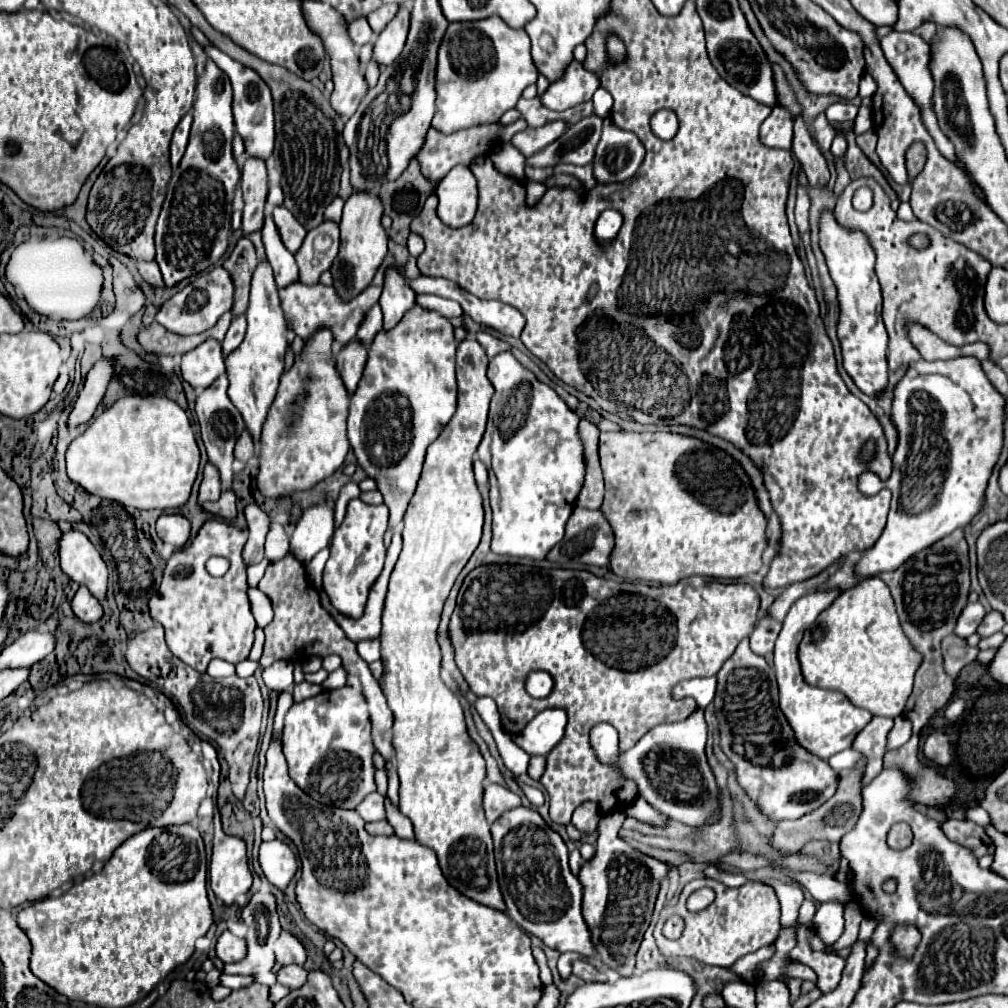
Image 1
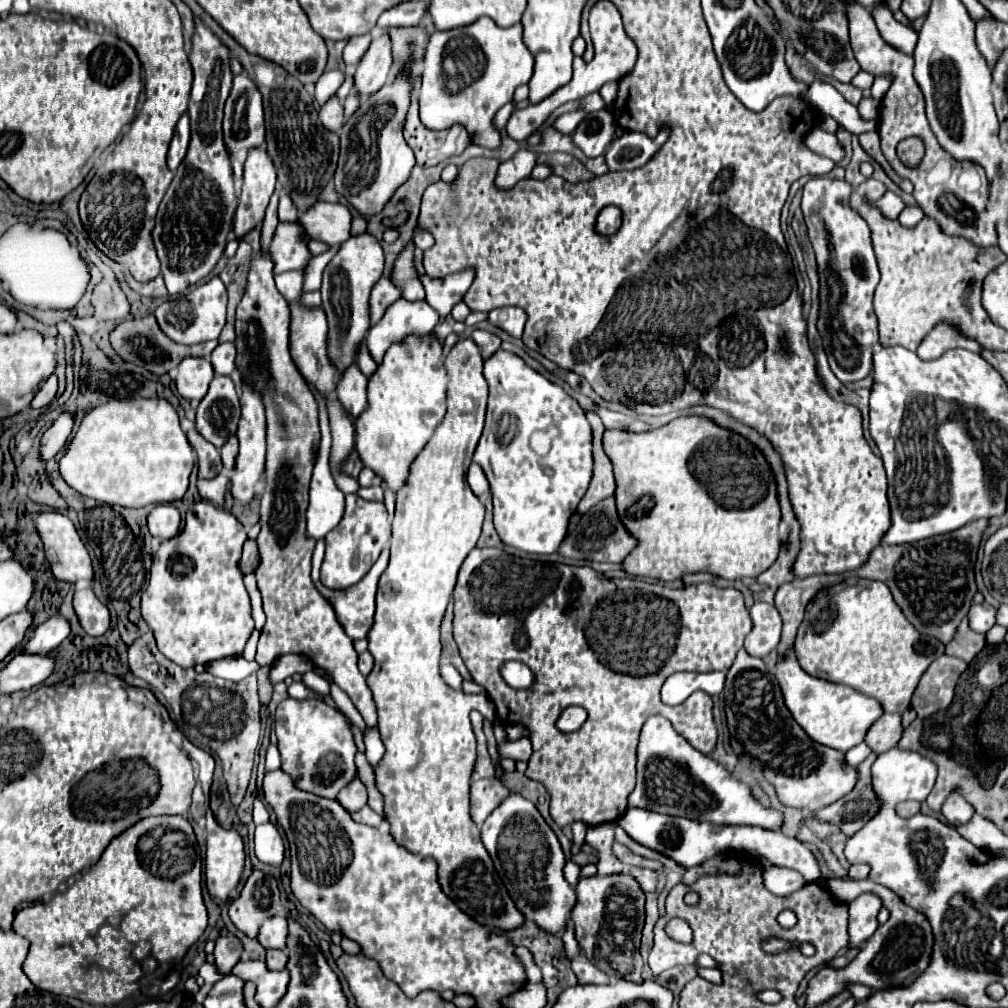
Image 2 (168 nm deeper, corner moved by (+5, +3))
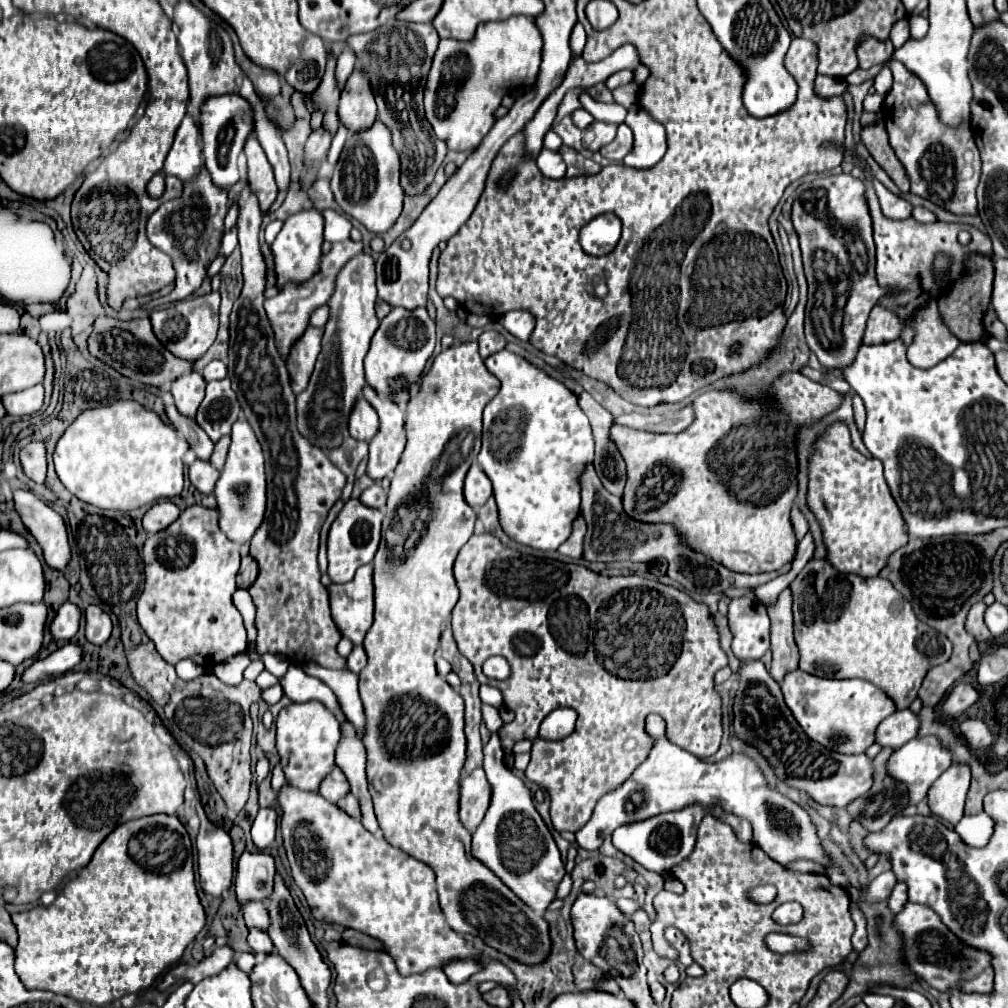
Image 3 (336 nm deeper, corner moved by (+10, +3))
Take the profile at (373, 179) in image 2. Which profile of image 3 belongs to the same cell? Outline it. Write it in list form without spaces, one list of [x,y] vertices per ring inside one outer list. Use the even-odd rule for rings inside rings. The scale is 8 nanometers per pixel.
[[[376,117],[376,123],[368,131],[350,131],[346,145],[330,179],[330,189],[342,211],[360,221],[370,233],[386,233],[402,211],[404,191],[400,187],[400,155],[392,147],[388,127]]]

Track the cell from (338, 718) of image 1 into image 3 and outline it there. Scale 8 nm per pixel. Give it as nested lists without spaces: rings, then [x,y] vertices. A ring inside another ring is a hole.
[[[318,701],[290,703],[288,707],[280,709],[276,717],[276,749],[280,755],[280,767],[286,775],[286,781],[302,791],[318,793],[324,775],[336,767],[334,753],[338,741],[340,725],[334,715]]]

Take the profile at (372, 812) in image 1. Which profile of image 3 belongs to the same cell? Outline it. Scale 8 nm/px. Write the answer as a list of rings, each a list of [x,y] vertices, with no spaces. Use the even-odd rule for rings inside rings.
[[[334,767],[334,771],[322,781],[320,785],[320,795],[328,799],[330,803],[338,803],[344,795],[348,795],[348,779],[344,779],[344,773]]]

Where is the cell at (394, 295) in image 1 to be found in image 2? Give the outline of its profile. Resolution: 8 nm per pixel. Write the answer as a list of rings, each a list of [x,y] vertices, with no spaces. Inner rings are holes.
[[[397,299],[393,307],[383,315],[381,323],[373,325],[367,335],[367,349],[377,365],[381,365],[385,351],[393,345],[403,341],[409,335],[427,337],[435,331],[435,325],[439,321],[437,311],[433,307],[417,301],[417,303],[405,303],[405,299]]]

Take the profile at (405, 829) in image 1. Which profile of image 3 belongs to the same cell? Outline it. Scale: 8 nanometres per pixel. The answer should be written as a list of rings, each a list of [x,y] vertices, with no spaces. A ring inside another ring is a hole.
[[[292,663],[292,665],[288,667],[288,673],[280,679],[280,683],[282,683],[284,693],[286,693],[292,701],[296,701],[296,703],[320,701],[328,711],[334,713],[334,717],[338,719],[338,723],[344,725],[346,717],[342,715],[340,707],[338,707],[336,695],[334,695],[320,679],[314,679],[314,677],[306,675],[300,665]]]

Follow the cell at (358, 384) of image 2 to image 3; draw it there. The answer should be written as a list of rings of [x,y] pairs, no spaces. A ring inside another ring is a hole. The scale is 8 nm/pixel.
[[[360,397],[356,401],[356,407],[352,407],[352,415],[348,419],[348,431],[354,439],[366,439],[366,441],[370,441],[378,433],[376,409],[364,397]]]

